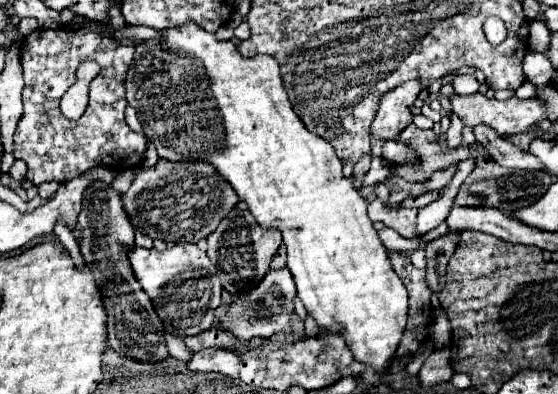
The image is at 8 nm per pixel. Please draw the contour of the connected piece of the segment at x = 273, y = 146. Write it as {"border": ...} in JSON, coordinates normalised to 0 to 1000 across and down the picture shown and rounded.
{"border":[[[332,56],[324,66],[314,71],[299,71],[296,76],[296,102],[289,107],[267,107],[249,117],[253,132],[242,132],[238,157],[231,168],[228,183],[228,259],[246,279],[246,299],[256,315],[256,335],[260,345],[278,365],[285,401],[306,406],[306,411],[321,411],[321,406],[342,406],[342,411],[378,411],[382,421],[389,421],[392,442],[421,477],[421,487],[428,492],[428,503],[446,523],[450,543],[457,548],[461,569],[471,574],[475,584],[496,579],[507,594],[507,614],[514,624],[514,680],[522,685],[529,721],[532,721],[532,751],[543,761],[550,792],[565,807],[572,832],[590,832],[593,843],[608,843],[618,863],[625,888],[633,893],[636,914],[651,919],[651,924],[665,924],[676,944],[686,944],[686,929],[701,919],[715,863],[726,843],[726,822],[729,822],[729,731],[722,726],[722,716],[715,711],[715,701],[708,695],[694,635],[683,619],[683,609],[676,604],[676,584],[668,579],[661,548],[658,548],[658,508],[651,497],[643,497],[643,487],[633,477],[629,457],[615,447],[615,411],[604,401],[600,376],[582,360],[579,350],[557,340],[543,310],[536,305],[536,294],[525,284],[522,259],[514,249],[514,234],[507,223],[507,203],[504,203],[504,183],[500,183],[500,157],[493,157],[486,142],[453,142],[453,147],[435,147],[425,127],[425,117],[410,102],[389,102],[385,86],[364,76],[360,66],[353,66],[349,56]]]}

